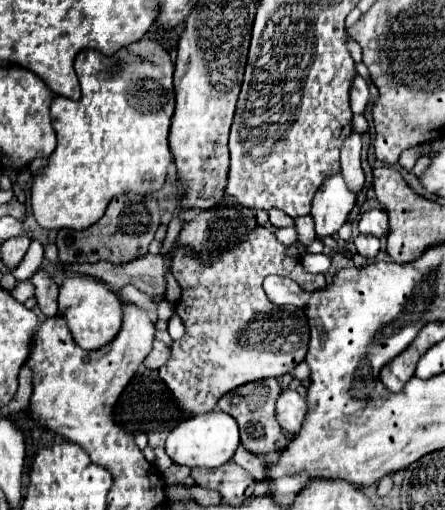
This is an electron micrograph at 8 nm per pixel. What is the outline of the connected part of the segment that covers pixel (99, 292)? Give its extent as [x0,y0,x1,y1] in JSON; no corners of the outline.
[59,276,123,350]

